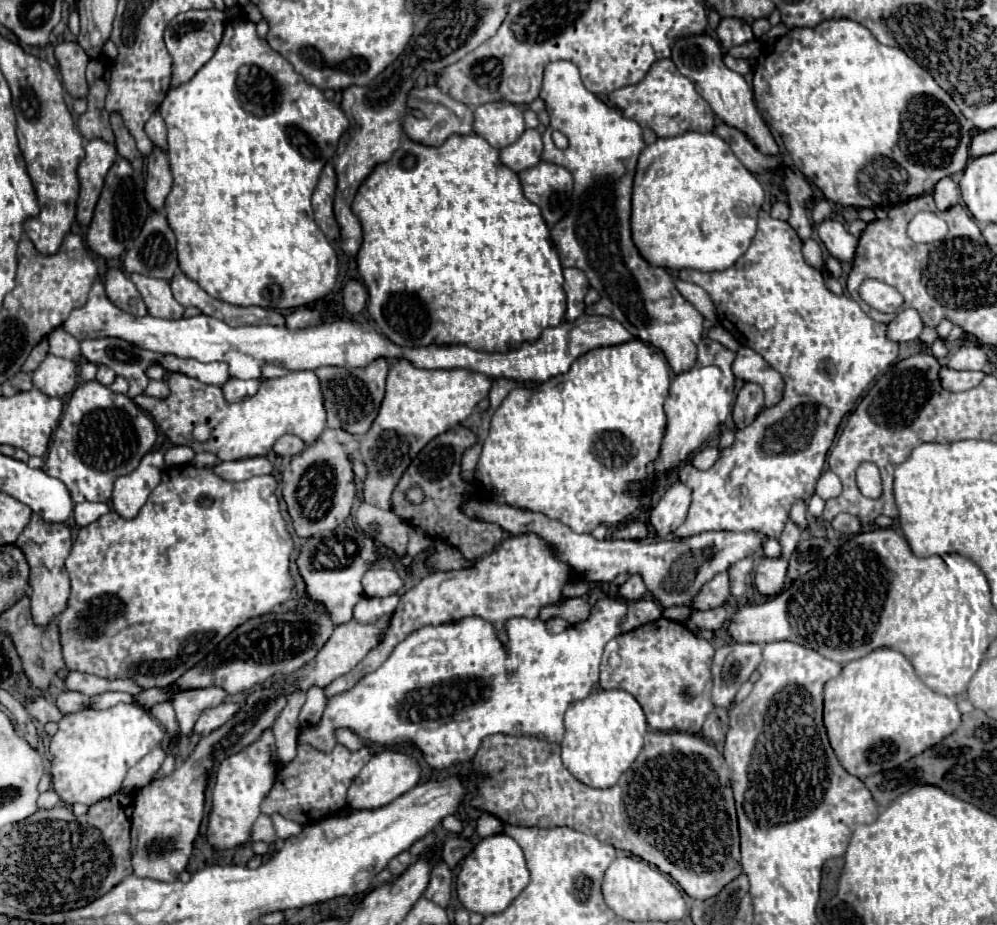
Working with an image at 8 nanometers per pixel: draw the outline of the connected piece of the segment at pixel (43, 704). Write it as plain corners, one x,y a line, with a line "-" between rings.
37,697
35,701
31,701
29,707
27,707
27,711
29,711
29,715
33,719
37,719
43,725
49,723
49,721
63,719
63,713
57,709
57,705
51,703
51,701
47,701
47,699
43,699
43,697

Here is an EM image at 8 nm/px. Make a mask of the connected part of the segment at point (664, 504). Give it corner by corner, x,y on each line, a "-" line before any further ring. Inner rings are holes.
681,481
673,483
651,511
649,521
655,533
659,537
667,537
669,533
673,533
687,519
689,505
691,505
691,489

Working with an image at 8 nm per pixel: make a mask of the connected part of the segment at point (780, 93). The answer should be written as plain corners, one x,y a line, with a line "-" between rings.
829,19
829,21
819,23
813,29
791,29
787,35
777,39
775,45
773,45
773,51
767,53
759,61
759,65
755,69
755,77
753,77
753,89
755,89
757,107
761,109
761,115
763,115
765,123
771,129
775,127
777,135
781,135
781,141
787,147
795,167
799,167
799,171
813,185
817,185
823,191
823,195
833,203
841,203
841,205
847,205
847,207
869,207
869,209
883,207
883,209
891,209
891,207
901,205
903,201
907,201
907,197
919,197
919,195
931,193
933,187
937,185
937,181
963,171
965,163
969,159
971,121
963,117
963,113
957,109
951,95
945,93
935,83
935,79
923,67
919,67
911,57
907,57
899,47
881,45
871,35
871,31
867,27
863,27
861,23
855,23
851,19

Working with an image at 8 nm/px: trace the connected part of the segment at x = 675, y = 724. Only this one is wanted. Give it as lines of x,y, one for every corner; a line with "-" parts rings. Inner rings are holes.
659,619
637,627
629,633
621,633
605,645
605,653
601,659
601,681
603,689
623,689
629,691
645,711
647,723
651,729
657,731
685,731
685,733
699,733
705,717
715,707
711,701
711,661
713,661
713,647
709,641
693,635
683,623
671,619

